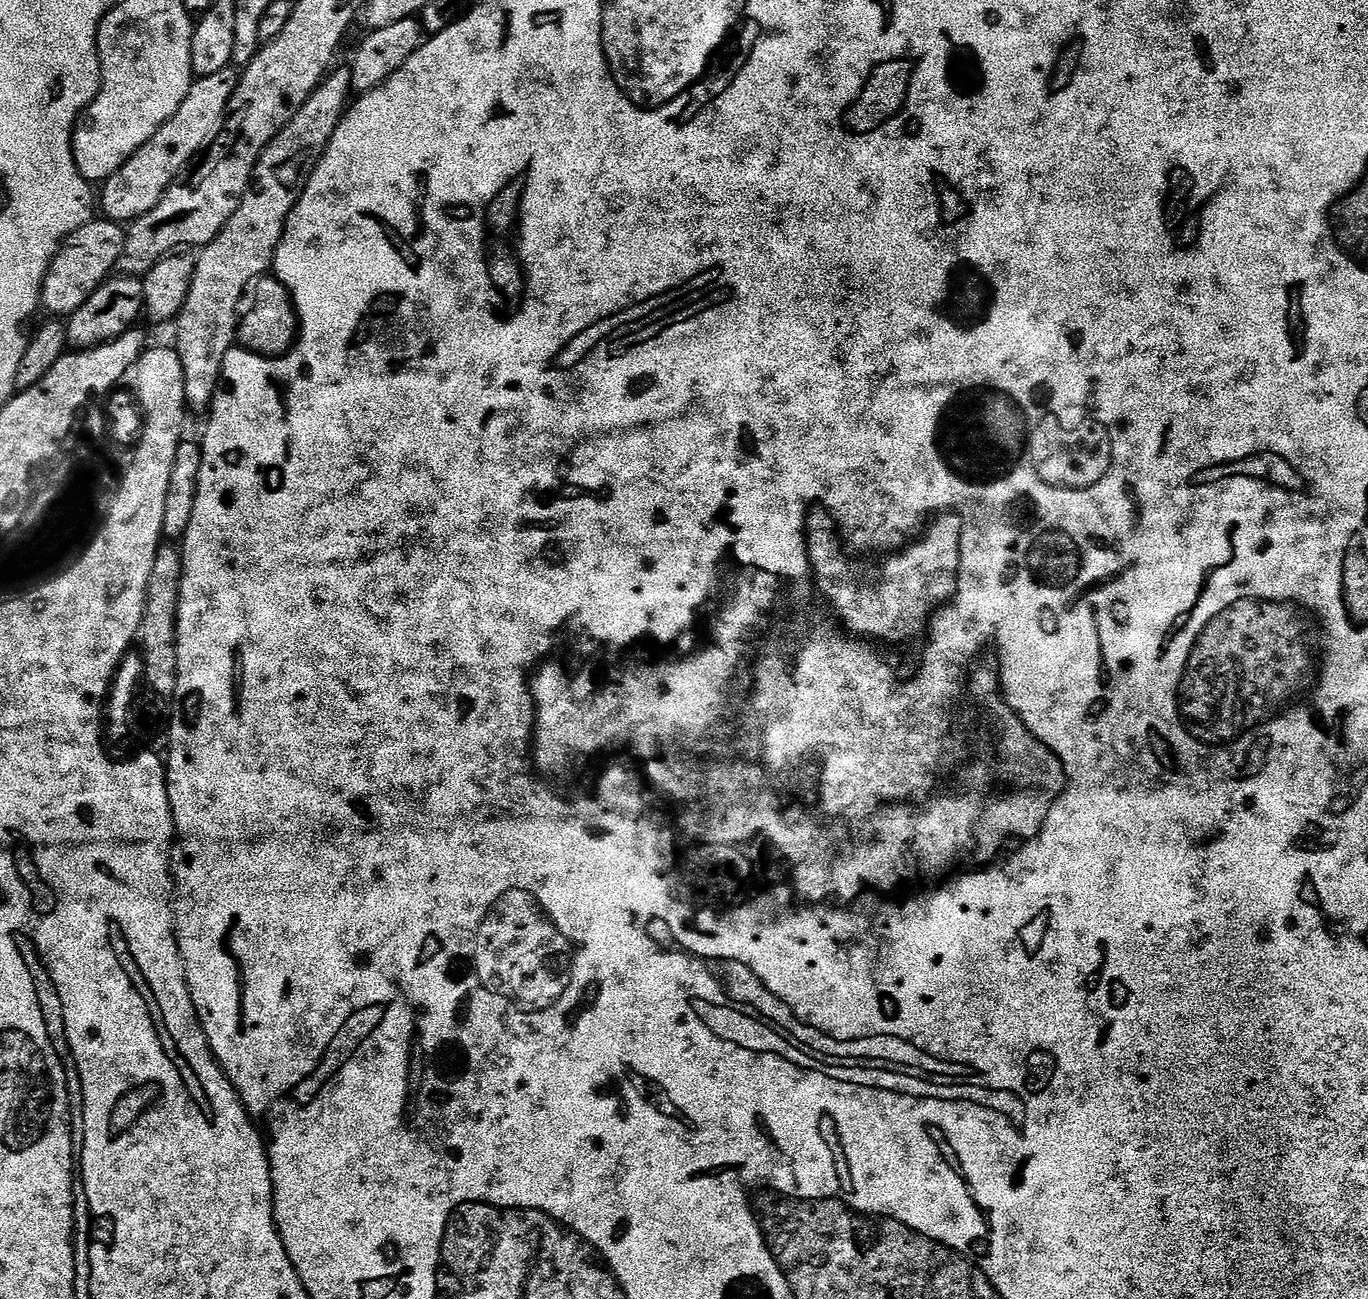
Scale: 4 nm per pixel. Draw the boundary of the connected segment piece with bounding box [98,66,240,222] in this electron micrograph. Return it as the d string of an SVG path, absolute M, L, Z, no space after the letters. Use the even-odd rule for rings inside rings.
M229 66L226 70L218 70L218 74L210 74L193 79L190 90L178 106L178 110L161 126L135 154L120 167L113 176L103 181L98 192L98 208L105 217L117 222L131 222L146 215L166 194L166 190L174 182L174 178L192 161L210 142L214 142L214 130L222 122L222 114L226 114L226 106L240 81L240 72Z

